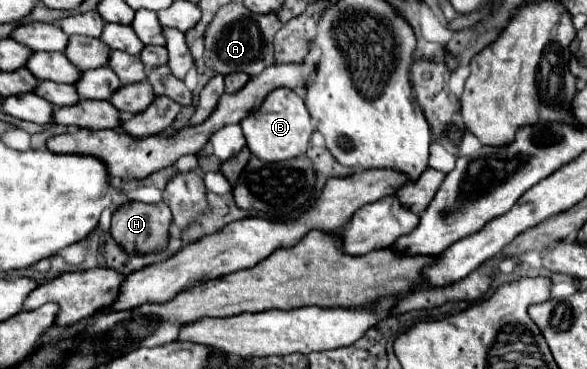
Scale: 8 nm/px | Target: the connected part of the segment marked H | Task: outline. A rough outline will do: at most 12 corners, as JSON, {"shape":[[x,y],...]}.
{"shape":[[127,202],[113,212],[111,236],[127,254],[167,244],[165,202]]}

